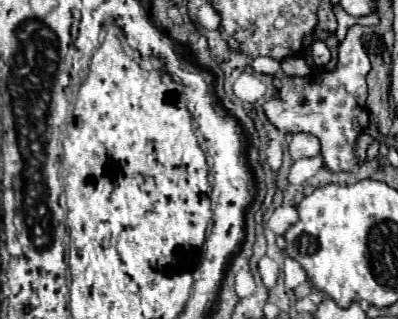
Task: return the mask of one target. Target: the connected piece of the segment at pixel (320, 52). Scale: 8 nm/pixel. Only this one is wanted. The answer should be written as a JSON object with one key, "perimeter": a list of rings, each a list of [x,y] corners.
{"perimeter":[[[316,41],[312,45],[312,59],[318,67],[324,67],[330,61],[330,49],[322,41]]]}

